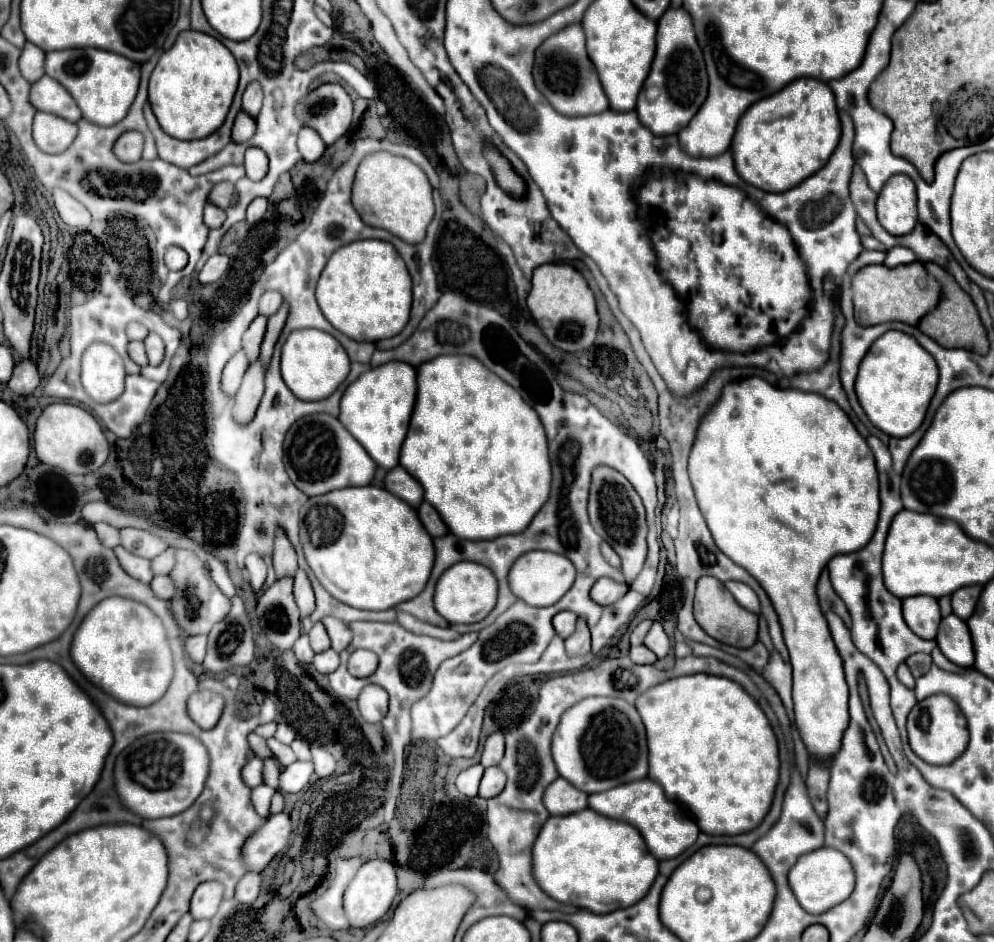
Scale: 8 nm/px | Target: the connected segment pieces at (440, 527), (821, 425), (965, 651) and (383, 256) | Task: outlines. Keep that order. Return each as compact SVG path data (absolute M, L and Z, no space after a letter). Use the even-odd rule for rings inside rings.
M423 501L423 503L421 503L421 507L417 509L417 513L419 513L419 519L423 521L423 525L425 525L425 529L429 531L429 535L431 535L431 537L443 537L443 535L447 535L447 533L449 533L447 525L443 523L441 515L431 507L431 503Z
M751 377L727 385L723 401L699 425L699 437L689 457L689 477L717 547L759 581L779 615L793 665L795 723L809 755L833 757L849 721L849 689L841 655L817 599L817 581L831 557L863 549L875 533L879 479L871 447L835 401L827 401L817 393L775 389L765 379Z
M953 613L945 617L937 633L937 645L951 663L959 667L973 667L975 655L973 655L973 641L967 621L959 619Z
M353 241L339 247L317 283L317 303L325 319L355 341L379 341L403 331L411 313L411 275L387 241Z

